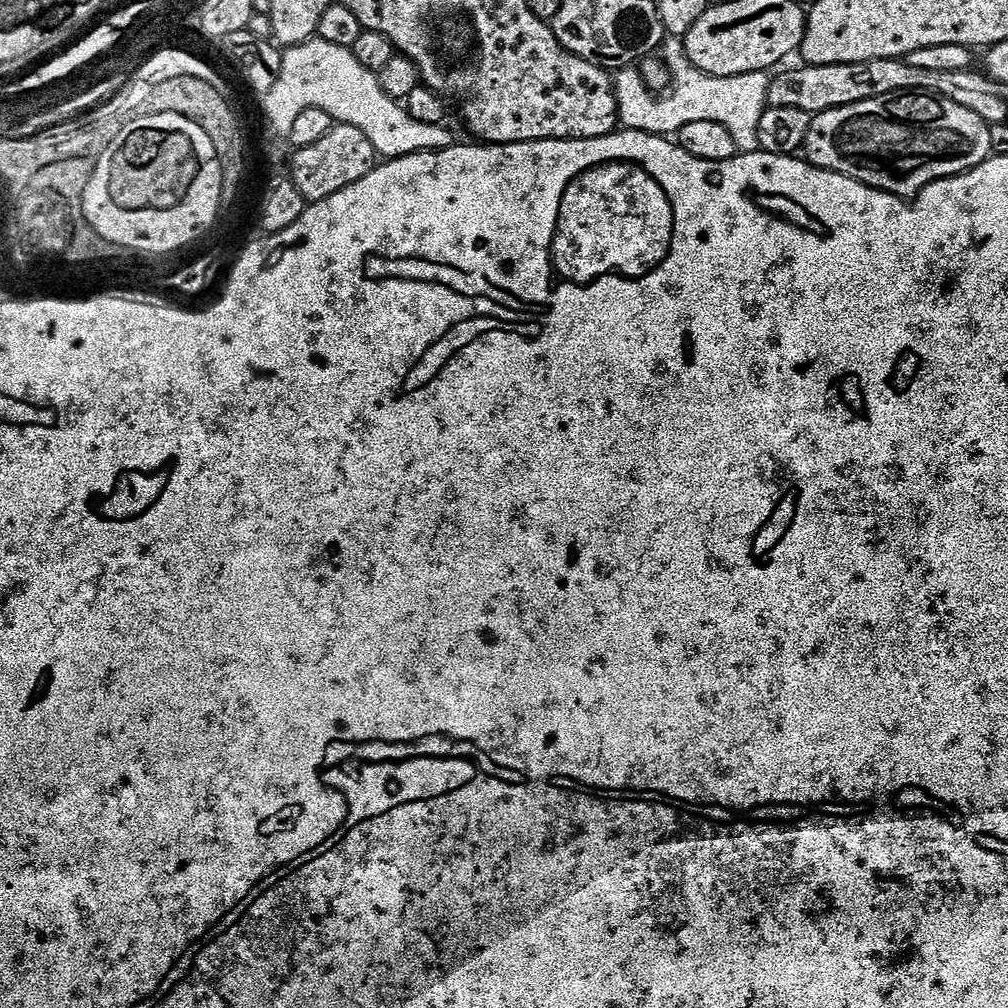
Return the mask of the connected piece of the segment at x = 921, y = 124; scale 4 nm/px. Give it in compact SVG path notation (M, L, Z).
M897 92L895 96L870 98L866 102L815 113L802 152L815 168L828 168L908 202L919 196L926 186L976 168L989 159L992 147L990 126L978 118L974 110L966 110L966 106L950 102L950 98L933 96L930 92Z

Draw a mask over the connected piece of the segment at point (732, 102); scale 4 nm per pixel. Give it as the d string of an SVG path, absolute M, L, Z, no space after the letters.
M676 38L663 45L662 59L672 76L671 85L663 94L653 94L635 67L629 66L615 73L616 115L625 129L667 137L679 134L686 122L722 122L734 138L737 153L760 151L758 122L762 122L762 114L768 107L768 72L711 76L688 61L683 43Z

